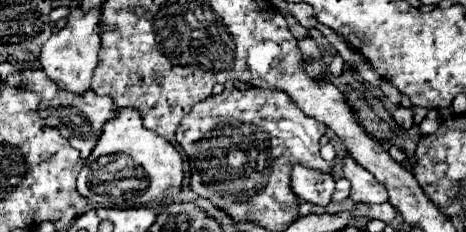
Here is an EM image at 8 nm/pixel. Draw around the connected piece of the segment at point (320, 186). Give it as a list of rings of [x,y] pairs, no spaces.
[[[305,164],[291,166],[291,188],[301,198],[315,206],[327,206],[335,190],[335,180],[331,174],[317,172]]]

